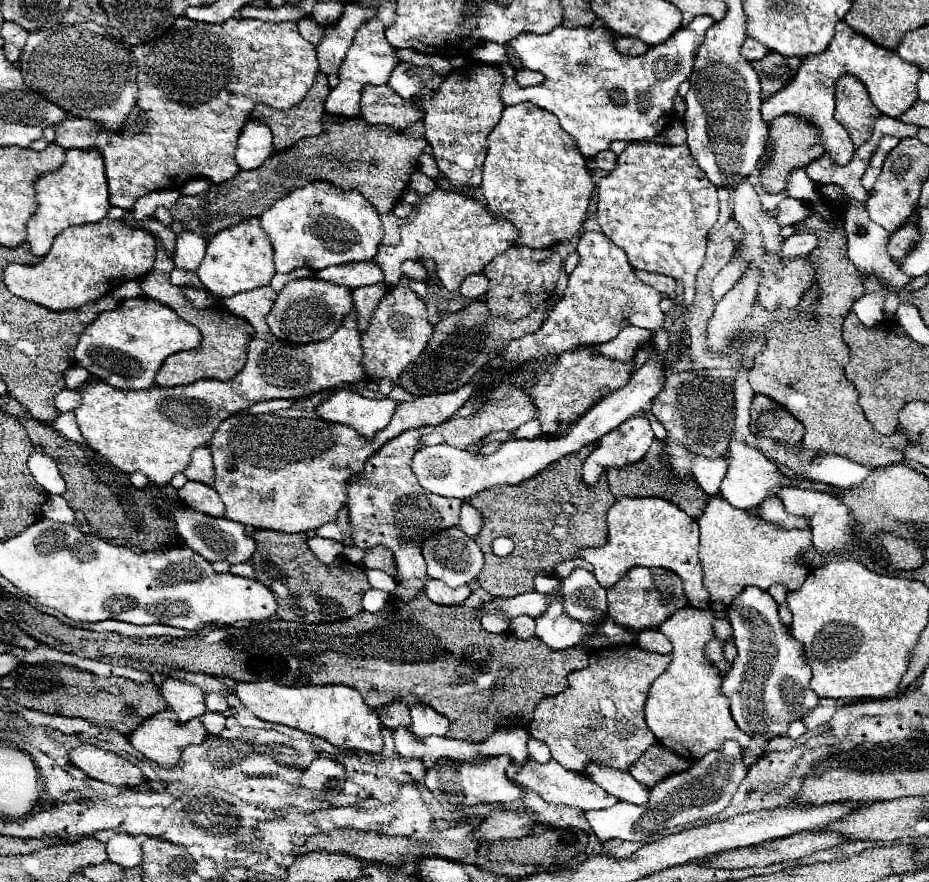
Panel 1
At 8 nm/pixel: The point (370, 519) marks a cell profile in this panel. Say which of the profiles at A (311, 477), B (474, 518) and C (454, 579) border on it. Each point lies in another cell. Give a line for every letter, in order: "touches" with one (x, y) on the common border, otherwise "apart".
A: touches (369, 457)
B: touches (459, 513)
C: touches (424, 540)

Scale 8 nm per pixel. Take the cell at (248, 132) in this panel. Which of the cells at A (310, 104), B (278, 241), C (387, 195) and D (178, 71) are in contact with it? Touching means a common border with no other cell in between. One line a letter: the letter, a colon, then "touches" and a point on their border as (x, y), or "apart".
A: touches (269, 128)
B: apart
C: touches (259, 165)
D: touches (236, 144)

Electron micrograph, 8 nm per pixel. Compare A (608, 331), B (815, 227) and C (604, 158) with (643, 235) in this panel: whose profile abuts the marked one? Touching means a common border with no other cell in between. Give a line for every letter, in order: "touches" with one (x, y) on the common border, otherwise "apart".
A: touches (621, 248)
B: apart
C: touches (615, 164)

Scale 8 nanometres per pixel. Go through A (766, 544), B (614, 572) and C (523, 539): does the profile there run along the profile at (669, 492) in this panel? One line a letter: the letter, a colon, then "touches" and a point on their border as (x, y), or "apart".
A: touches (704, 508)
B: touches (662, 499)
C: touches (608, 485)

